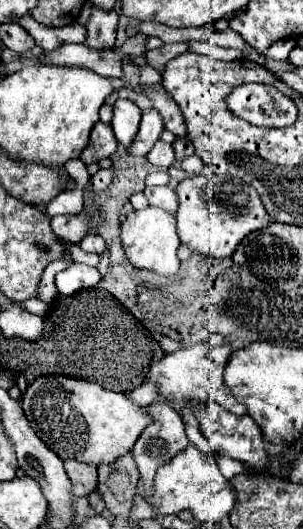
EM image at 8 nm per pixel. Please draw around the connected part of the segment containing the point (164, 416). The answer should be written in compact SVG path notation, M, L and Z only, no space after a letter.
M151 403L147 407L147 411L153 415L153 423L139 435L135 447L131 449L131 455L137 463L137 469L139 469L139 483L143 485L143 499L149 499L153 495L153 479L155 479L155 471L169 463L179 451L183 451L187 445L189 445L189 439L185 435L185 425L183 425L183 419L181 415L169 405L169 403Z

